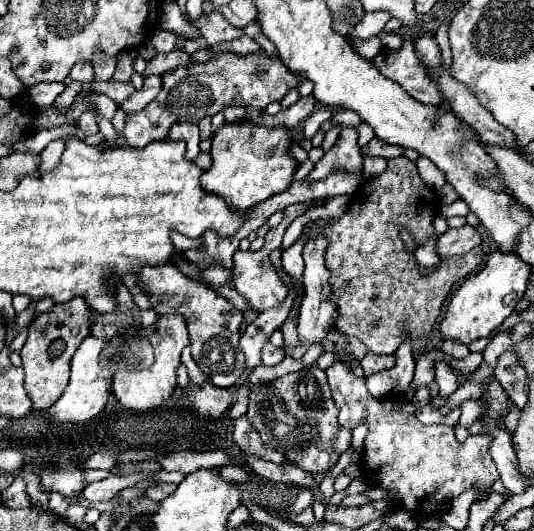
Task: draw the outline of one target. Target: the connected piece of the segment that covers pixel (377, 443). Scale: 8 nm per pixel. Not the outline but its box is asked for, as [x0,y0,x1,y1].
[327,364,499,514]

